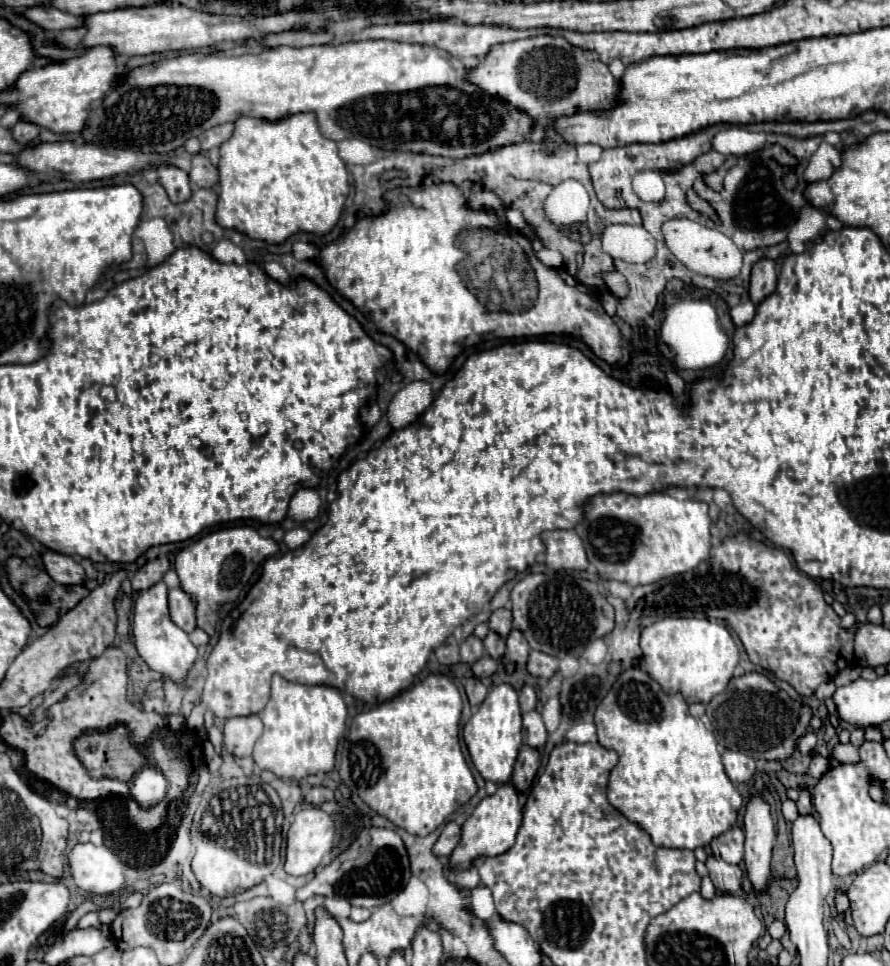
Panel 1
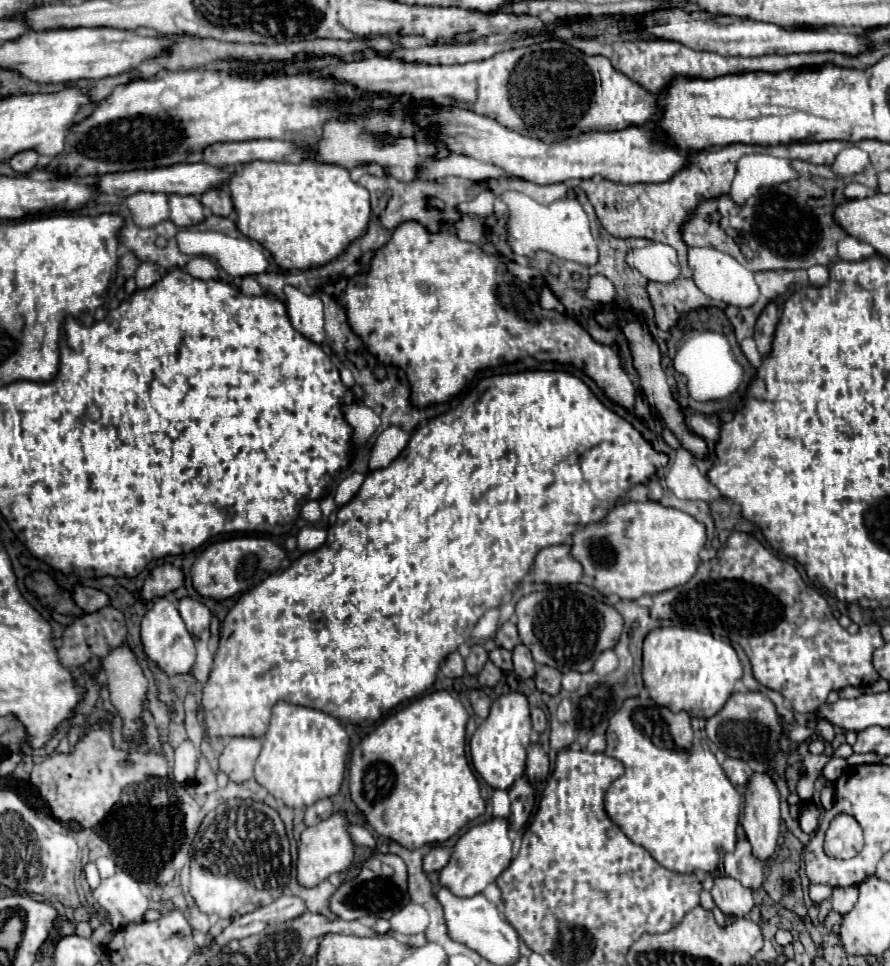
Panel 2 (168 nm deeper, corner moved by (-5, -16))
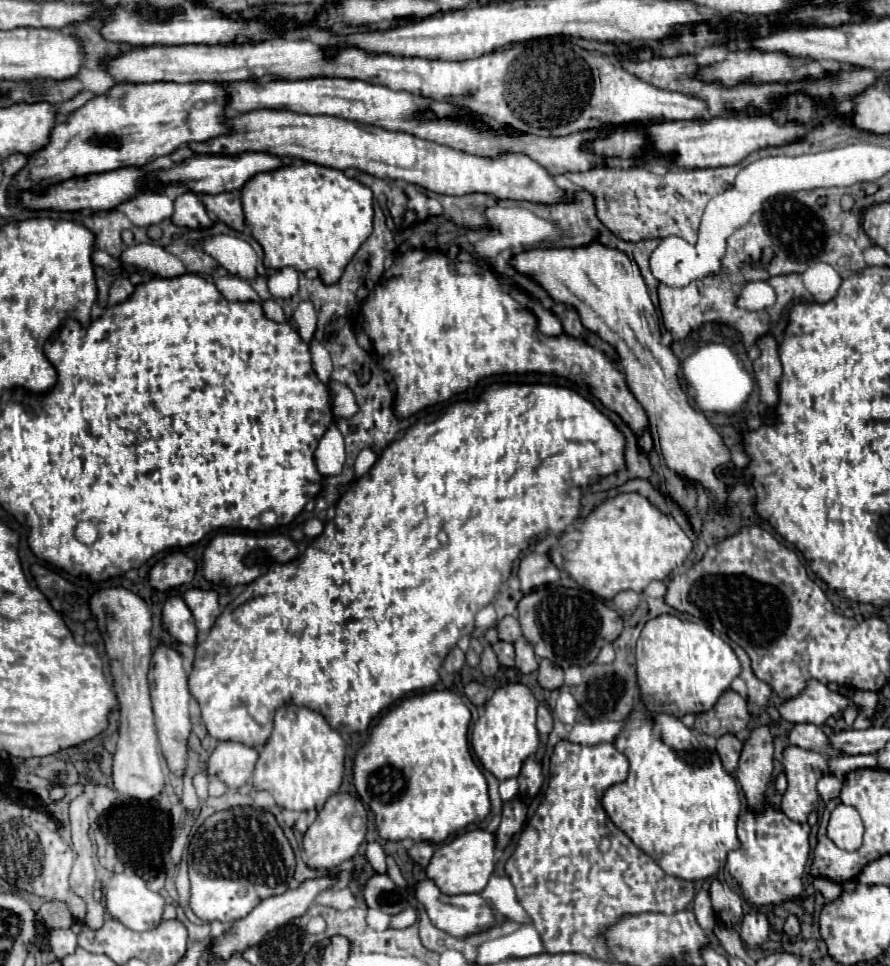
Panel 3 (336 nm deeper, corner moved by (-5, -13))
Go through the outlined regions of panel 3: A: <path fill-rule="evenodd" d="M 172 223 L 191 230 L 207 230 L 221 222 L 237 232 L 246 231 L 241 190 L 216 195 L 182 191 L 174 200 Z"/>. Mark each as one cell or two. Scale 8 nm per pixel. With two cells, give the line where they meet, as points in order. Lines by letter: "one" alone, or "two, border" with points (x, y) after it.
A: two, border (200, 195), (201, 203), (215, 221)

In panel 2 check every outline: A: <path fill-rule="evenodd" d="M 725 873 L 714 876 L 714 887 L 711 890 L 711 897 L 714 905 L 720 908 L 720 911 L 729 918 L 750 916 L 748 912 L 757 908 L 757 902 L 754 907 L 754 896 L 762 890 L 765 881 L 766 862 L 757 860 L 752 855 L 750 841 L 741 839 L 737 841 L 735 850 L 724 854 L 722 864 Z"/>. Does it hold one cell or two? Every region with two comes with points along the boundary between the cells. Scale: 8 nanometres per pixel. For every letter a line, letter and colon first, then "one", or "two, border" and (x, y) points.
A: two, border (724, 874), (737, 879), (756, 893)

